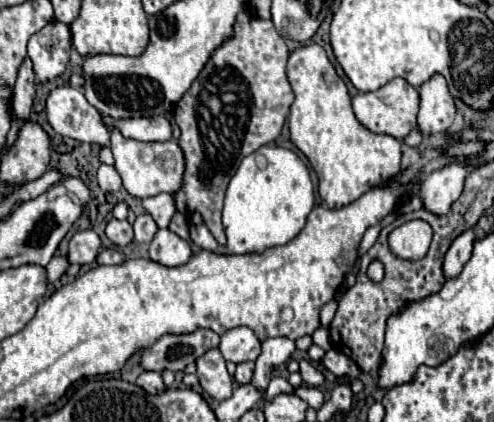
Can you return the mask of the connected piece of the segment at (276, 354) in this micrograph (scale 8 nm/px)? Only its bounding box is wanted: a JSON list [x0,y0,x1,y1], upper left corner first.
[251,338,295,392]

